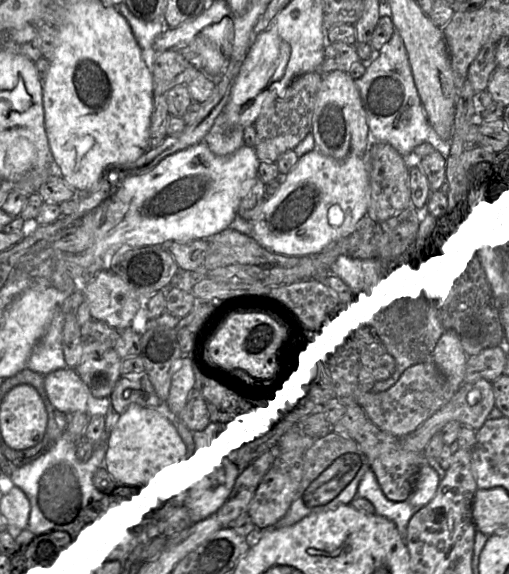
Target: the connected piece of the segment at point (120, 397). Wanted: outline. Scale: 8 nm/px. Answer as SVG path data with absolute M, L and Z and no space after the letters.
M146 373L141 377L122 376L110 395L110 407L119 415L132 405L157 409L161 403Z

